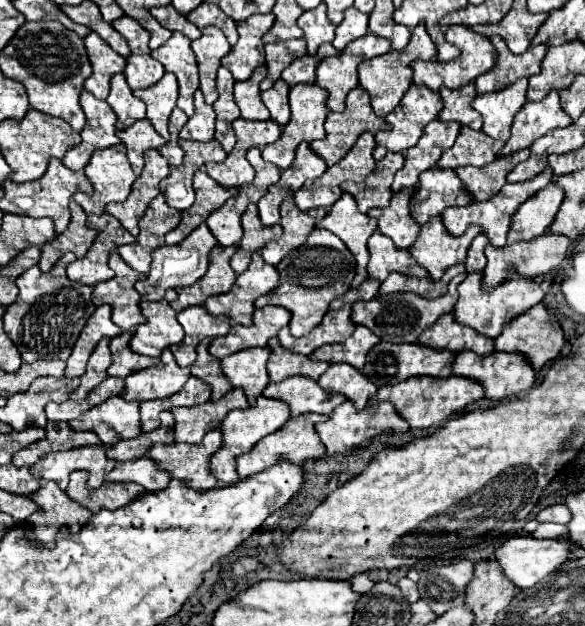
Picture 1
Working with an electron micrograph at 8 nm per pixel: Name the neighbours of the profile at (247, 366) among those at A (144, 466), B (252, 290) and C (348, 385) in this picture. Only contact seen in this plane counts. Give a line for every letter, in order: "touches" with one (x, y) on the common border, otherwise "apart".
A: apart
B: apart
C: apart

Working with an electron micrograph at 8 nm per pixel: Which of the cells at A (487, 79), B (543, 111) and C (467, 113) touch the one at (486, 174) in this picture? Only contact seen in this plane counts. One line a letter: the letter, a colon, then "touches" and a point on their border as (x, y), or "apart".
A: apart
B: touches (515, 151)
C: apart

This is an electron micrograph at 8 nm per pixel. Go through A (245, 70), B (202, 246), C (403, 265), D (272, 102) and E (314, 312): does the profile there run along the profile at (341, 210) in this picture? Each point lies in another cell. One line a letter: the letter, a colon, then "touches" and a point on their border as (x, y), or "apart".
A: apart
B: apart
C: touches (369, 253)
D: apart
E: touches (346, 247)

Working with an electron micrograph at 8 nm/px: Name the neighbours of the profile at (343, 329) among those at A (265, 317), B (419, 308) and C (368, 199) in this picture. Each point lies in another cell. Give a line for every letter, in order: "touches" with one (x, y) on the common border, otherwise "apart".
A: touches (281, 329)
B: touches (351, 316)
C: apart

